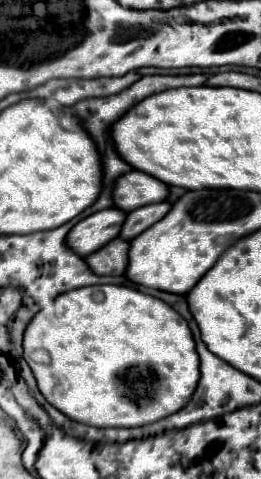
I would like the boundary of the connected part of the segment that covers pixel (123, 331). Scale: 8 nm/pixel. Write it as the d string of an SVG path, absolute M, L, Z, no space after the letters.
M91 285L59 295L33 317L25 331L23 347L45 399L67 417L93 427L155 423L185 407L201 375L189 323L165 301L123 285Z

